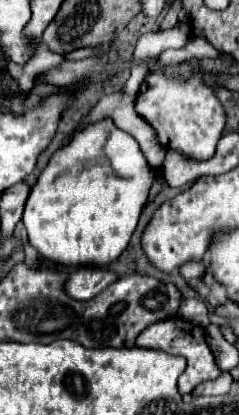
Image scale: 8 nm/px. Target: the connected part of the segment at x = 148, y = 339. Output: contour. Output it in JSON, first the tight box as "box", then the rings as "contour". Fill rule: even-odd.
{"box":[137,318,221,394],"contour":[[[169,318],[169,320],[161,320],[157,324],[151,324],[149,328],[145,328],[139,334],[137,346],[177,354],[177,356],[183,356],[187,360],[187,368],[179,376],[179,392],[181,394],[189,394],[197,384],[207,382],[207,380],[215,380],[221,374],[221,368],[215,362],[215,354],[213,354],[209,342],[207,342],[207,332],[201,326],[191,324],[183,318]]]}

